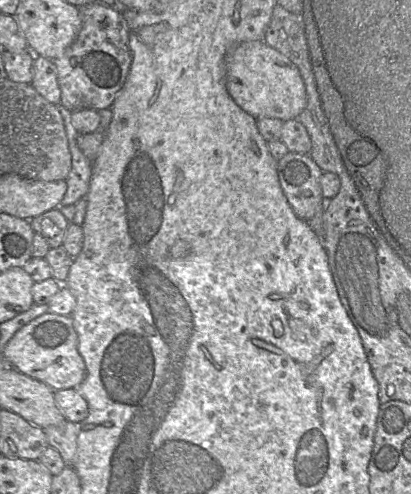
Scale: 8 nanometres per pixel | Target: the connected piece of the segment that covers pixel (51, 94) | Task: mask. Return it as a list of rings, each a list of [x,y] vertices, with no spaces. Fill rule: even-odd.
[[[34,55],[31,85],[48,102],[60,104],[60,87],[53,60]]]

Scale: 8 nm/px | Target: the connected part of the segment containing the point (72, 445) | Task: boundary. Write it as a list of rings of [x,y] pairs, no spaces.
[[[63,421],[43,429],[49,447],[56,449],[66,466],[73,465],[77,452],[78,424]]]

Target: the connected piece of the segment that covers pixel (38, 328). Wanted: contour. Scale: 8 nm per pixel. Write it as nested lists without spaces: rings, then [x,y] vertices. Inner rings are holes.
[[[46,313],[19,329],[3,351],[3,359],[20,373],[43,382],[53,391],[77,389],[86,376],[86,366],[78,351],[78,337],[70,315]]]

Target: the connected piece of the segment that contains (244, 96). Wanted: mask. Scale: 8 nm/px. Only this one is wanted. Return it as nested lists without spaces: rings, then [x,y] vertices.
[[[264,40],[243,42],[232,49],[226,59],[226,89],[234,102],[255,119],[295,119],[307,103],[305,84],[296,65]]]

